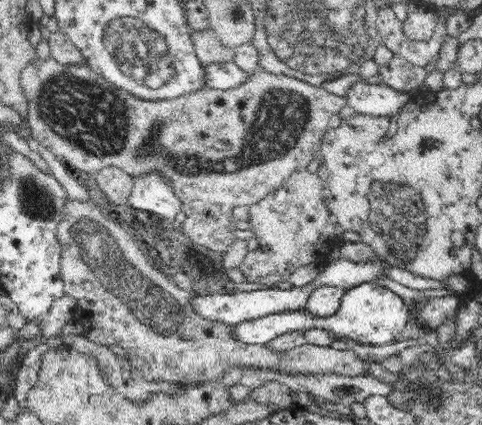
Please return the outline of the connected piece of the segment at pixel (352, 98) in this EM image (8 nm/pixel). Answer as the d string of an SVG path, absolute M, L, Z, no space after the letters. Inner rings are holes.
M360 79L346 90L346 105L361 115L396 116L410 96L388 85L376 85Z

